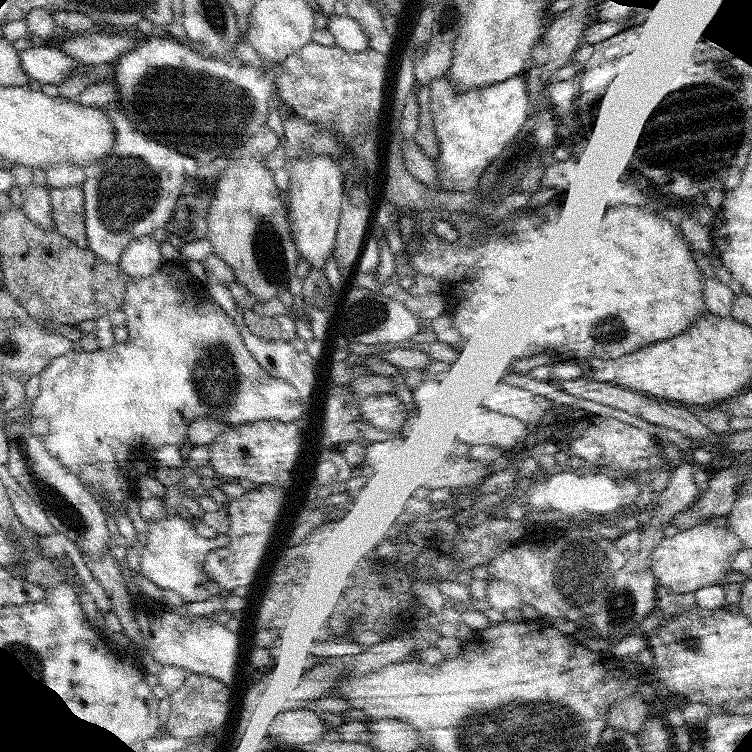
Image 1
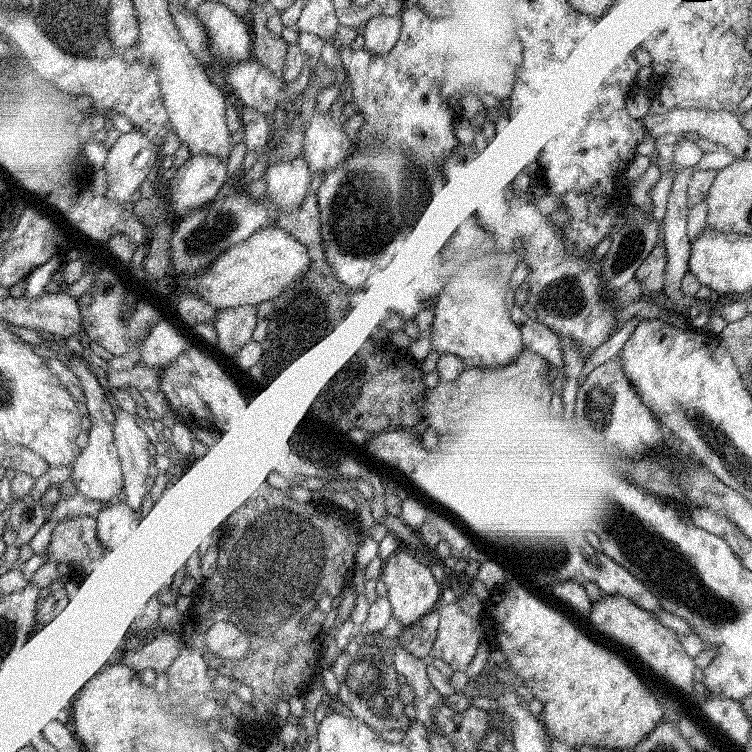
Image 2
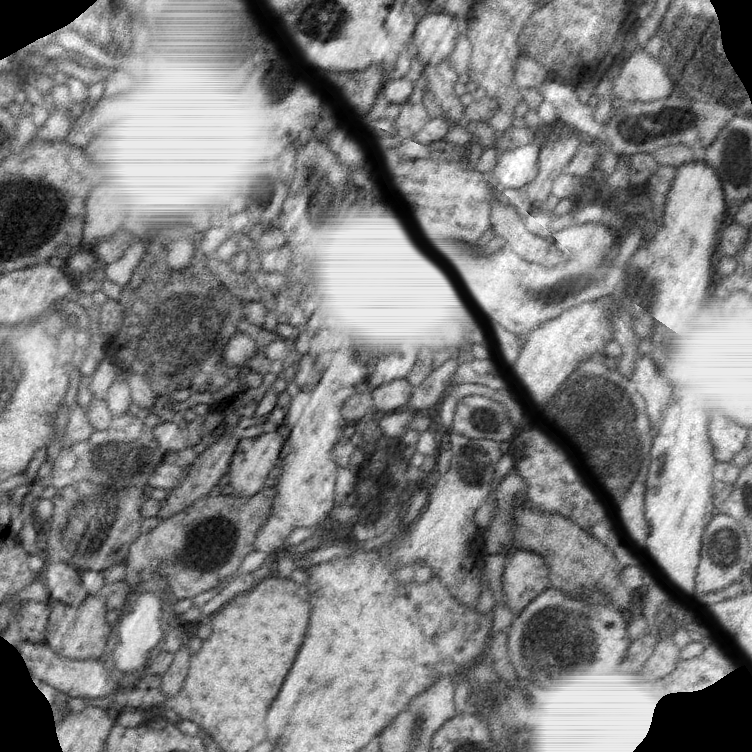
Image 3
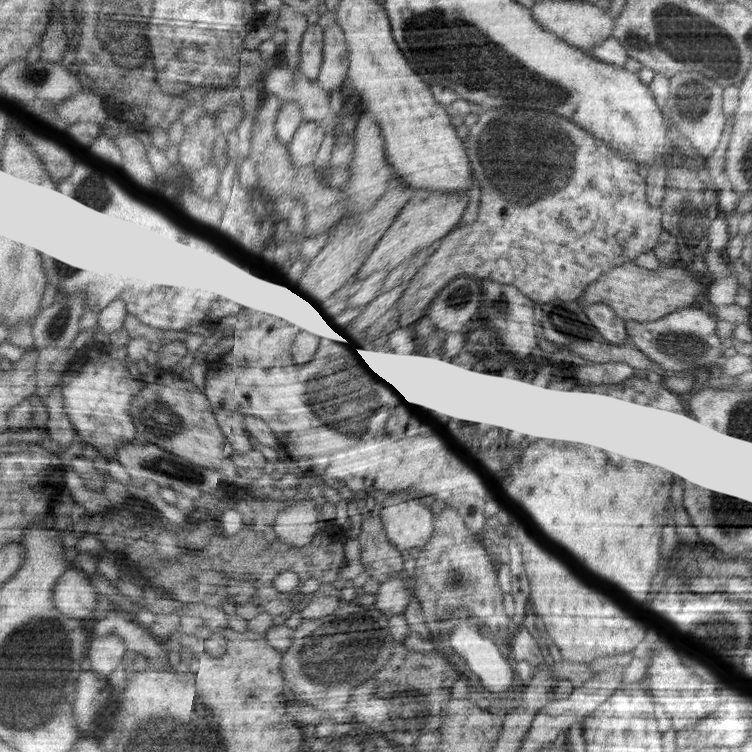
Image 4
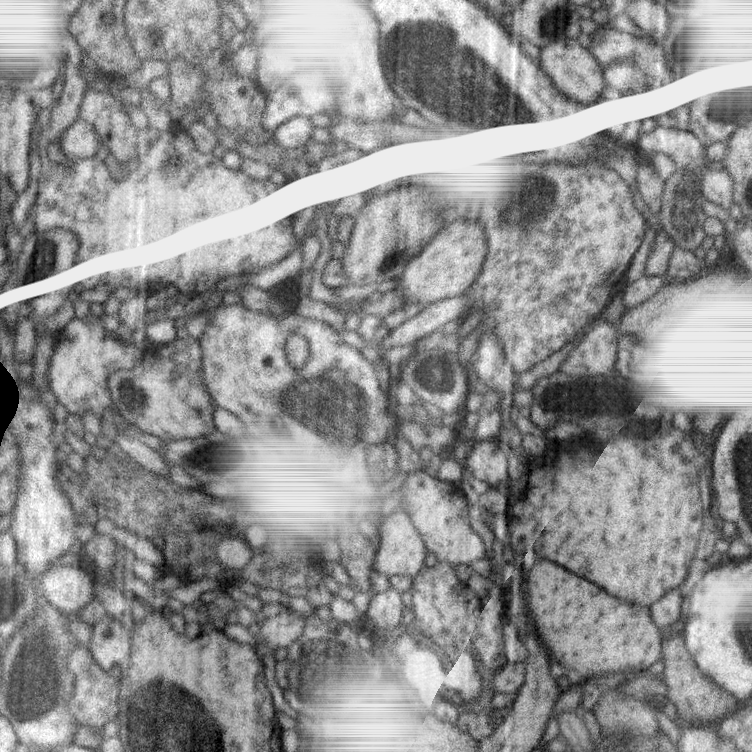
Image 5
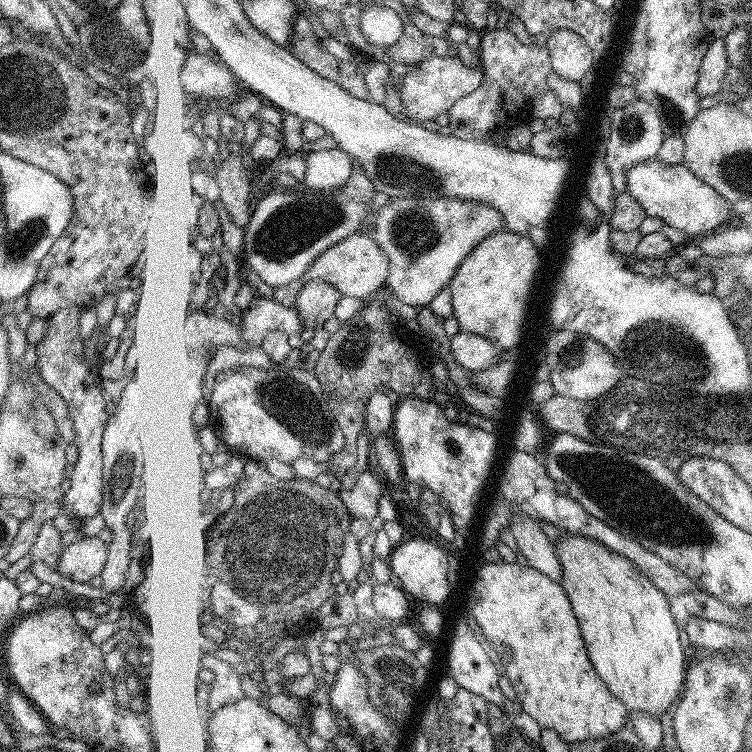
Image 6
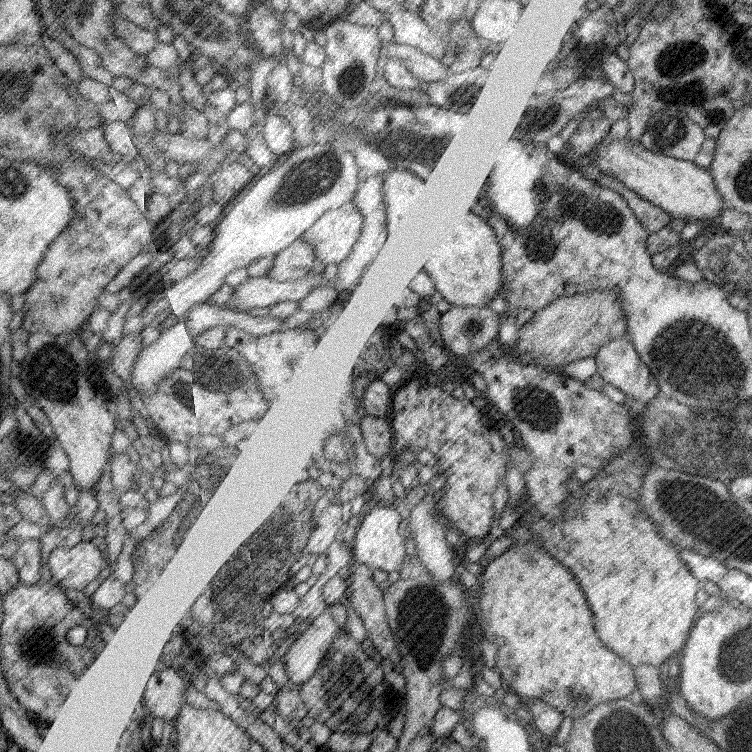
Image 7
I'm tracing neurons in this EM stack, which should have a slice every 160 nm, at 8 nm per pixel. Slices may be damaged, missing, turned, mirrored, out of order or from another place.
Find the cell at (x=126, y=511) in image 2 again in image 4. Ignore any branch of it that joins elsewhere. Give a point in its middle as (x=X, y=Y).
(x=74, y=594)

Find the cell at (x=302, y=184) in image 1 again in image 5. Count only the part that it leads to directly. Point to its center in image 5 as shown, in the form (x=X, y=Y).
(x=453, y=263)

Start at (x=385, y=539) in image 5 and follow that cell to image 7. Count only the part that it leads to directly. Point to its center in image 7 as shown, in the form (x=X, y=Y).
(x=376, y=539)

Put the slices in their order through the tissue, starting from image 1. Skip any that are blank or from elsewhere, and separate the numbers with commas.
1, 5, 4, 3, 7, 6, 2

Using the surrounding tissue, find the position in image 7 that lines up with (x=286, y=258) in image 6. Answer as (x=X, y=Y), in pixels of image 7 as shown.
(x=244, y=238)

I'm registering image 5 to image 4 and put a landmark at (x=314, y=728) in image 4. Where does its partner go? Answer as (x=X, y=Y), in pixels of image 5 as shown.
(x=296, y=747)

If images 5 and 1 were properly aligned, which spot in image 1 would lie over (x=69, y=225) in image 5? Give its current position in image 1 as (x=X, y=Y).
(x=70, y=501)

